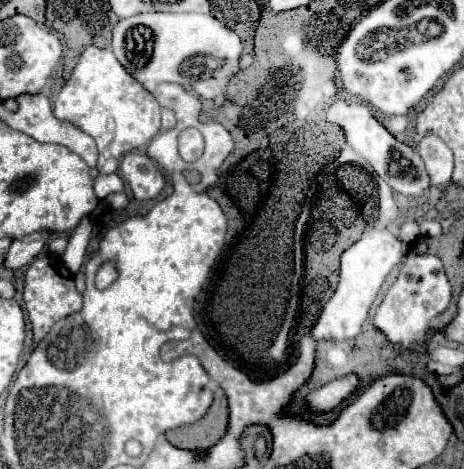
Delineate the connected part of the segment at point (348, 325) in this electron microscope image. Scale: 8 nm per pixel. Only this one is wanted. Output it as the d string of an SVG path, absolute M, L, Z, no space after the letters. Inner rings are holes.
M368 229L362 233L362 237L342 253L342 263L340 263L340 281L330 297L330 301L324 305L314 329L310 331L310 337L320 341L320 339L352 339L360 333L364 321L368 319L368 309L372 301L376 299L384 279L400 263L402 257L402 243L388 233L388 229Z

